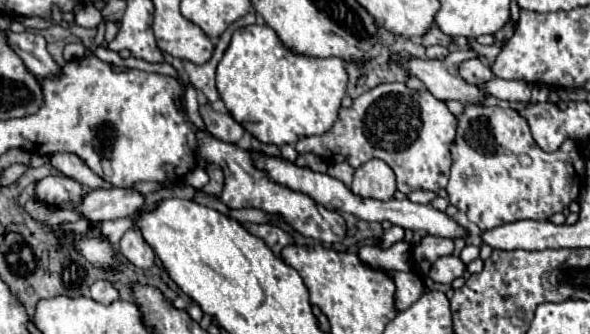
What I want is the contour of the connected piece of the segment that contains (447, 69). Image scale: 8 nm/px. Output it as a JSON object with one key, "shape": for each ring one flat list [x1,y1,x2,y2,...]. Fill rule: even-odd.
{"shape":[[469,48,450,52,443,61,429,61,429,59,403,59,399,53,389,57,391,65,399,65,407,71,409,77,417,77,423,81,429,93,437,99,457,99,461,103,479,103,483,99,483,91,477,85,463,83,459,79,457,69,461,62,467,59,479,59,479,53]]}

